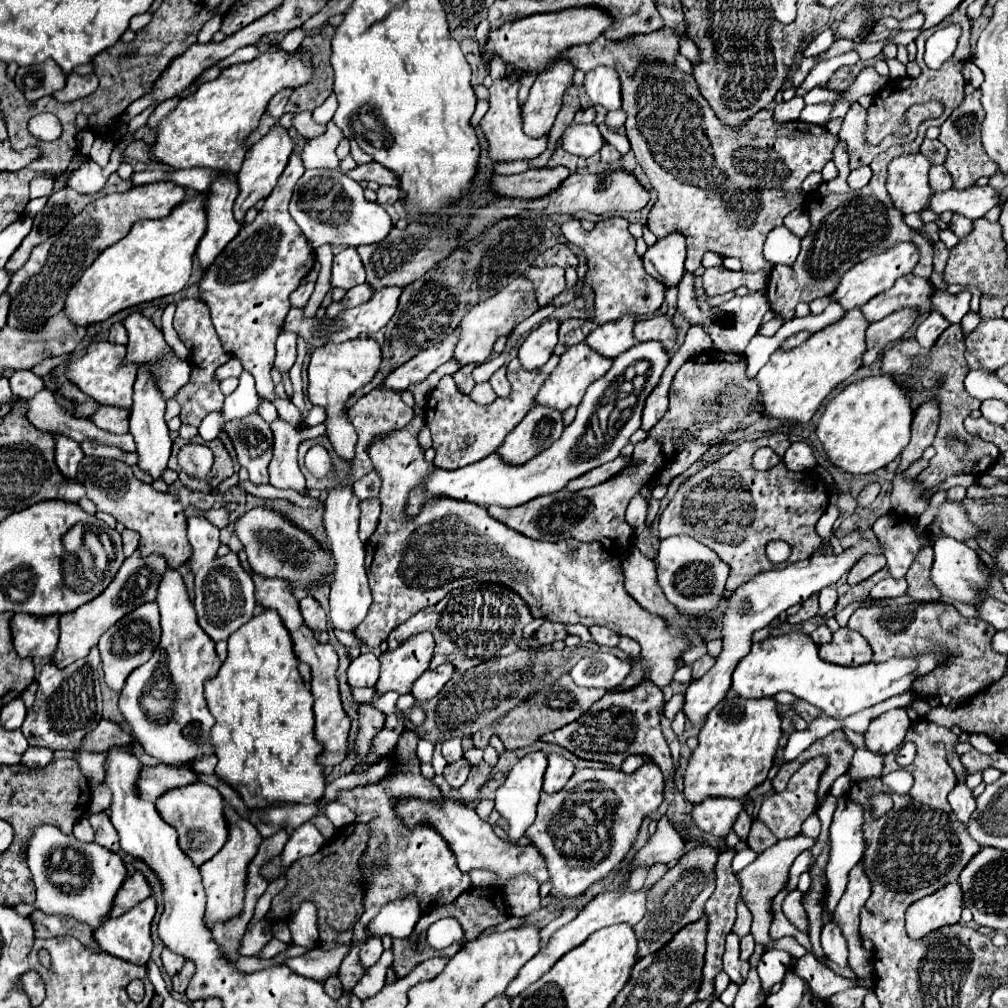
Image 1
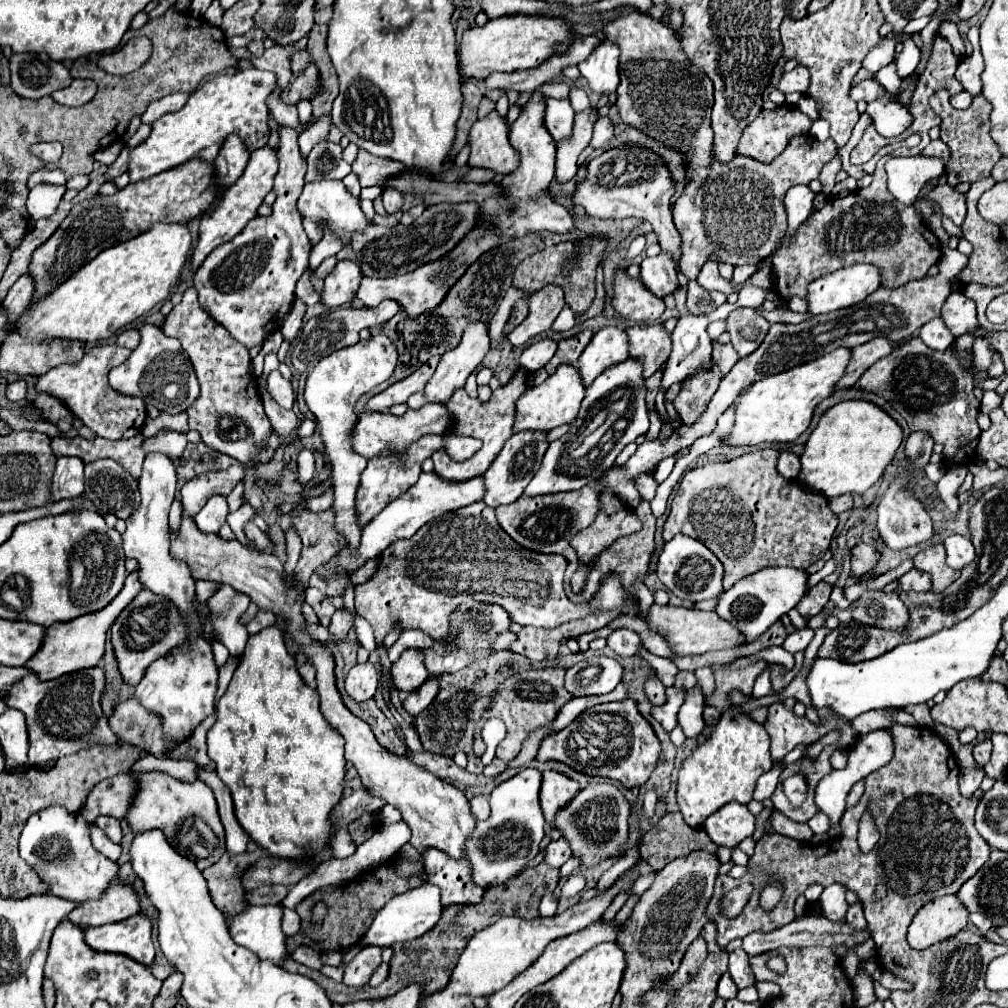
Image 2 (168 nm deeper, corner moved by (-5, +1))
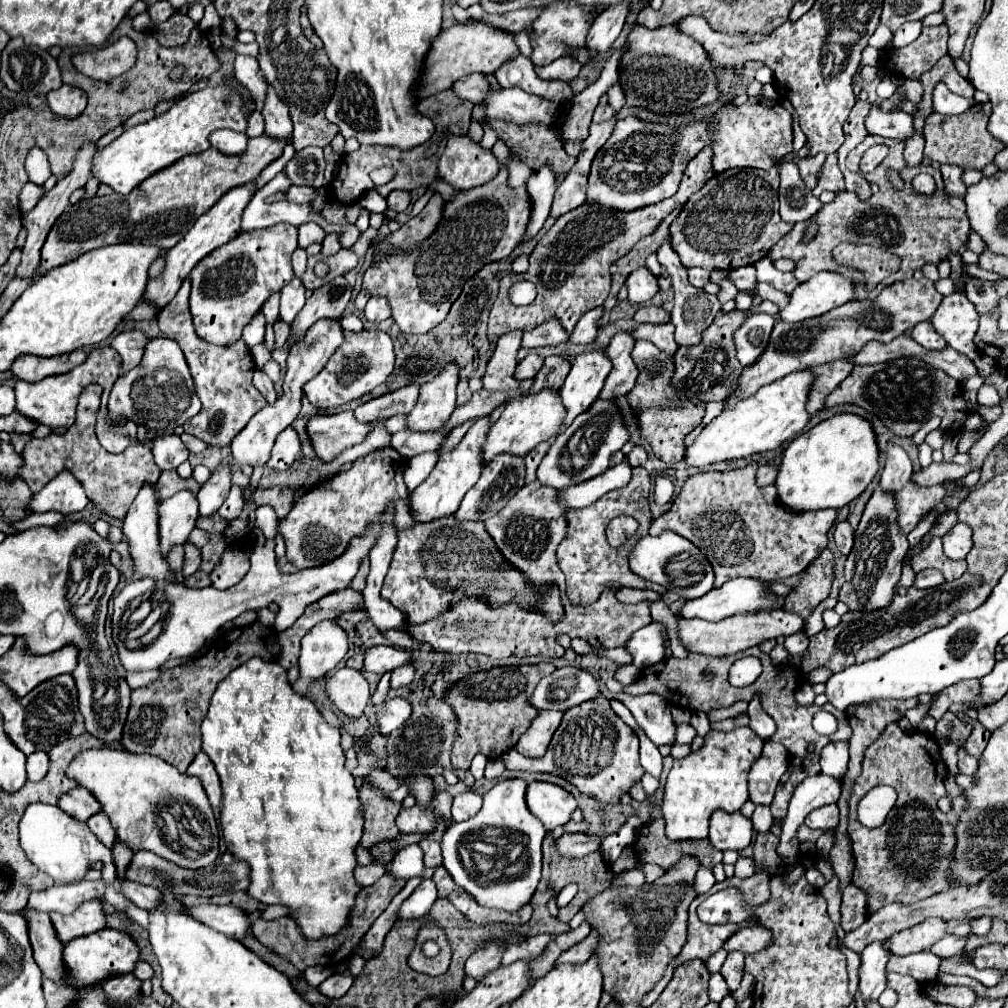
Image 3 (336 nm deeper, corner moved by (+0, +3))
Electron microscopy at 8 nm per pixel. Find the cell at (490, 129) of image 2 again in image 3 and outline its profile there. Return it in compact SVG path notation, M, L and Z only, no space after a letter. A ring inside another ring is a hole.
M449 137L449 143L439 157L439 171L445 183L455 191L469 191L485 185L499 173L499 163L491 151L485 151L469 137Z

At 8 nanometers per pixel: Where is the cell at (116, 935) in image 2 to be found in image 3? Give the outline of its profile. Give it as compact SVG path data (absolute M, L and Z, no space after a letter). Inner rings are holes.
M101 929L97 933L91 933L89 937L79 937L77 941L69 941L63 949L63 965L67 969L67 981L75 987L91 987L99 985L101 981L115 977L115 975L127 975L133 971L133 965L137 963L139 949L135 941L115 929Z

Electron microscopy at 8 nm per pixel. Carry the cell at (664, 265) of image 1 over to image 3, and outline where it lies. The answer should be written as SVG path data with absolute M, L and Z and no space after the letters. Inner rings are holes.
M645 267L633 271L633 273L627 277L625 287L627 287L627 291L629 291L627 301L633 303L633 305L643 305L643 303L647 303L647 301L659 291L657 277L655 277L649 269L645 269Z

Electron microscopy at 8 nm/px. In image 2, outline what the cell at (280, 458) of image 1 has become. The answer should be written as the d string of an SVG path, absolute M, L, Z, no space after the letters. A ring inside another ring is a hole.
M268 393L264 395L262 401L264 401L266 415L268 415L268 419L270 419L272 427L274 427L274 433L276 433L280 439L290 437L290 435L296 431L296 427L298 427L298 419L296 419L294 411L286 411L286 409L278 407L278 405L270 399Z

